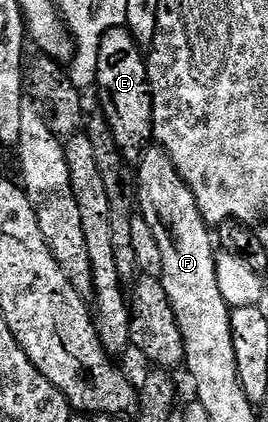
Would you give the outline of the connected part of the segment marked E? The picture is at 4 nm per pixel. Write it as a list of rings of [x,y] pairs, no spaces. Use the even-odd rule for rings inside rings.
[[[124,26],[111,28],[101,37],[96,90],[101,97],[100,113],[105,115],[107,124],[115,136],[115,144],[126,159],[140,159],[146,147],[154,141],[153,91],[149,88],[146,55]]]

